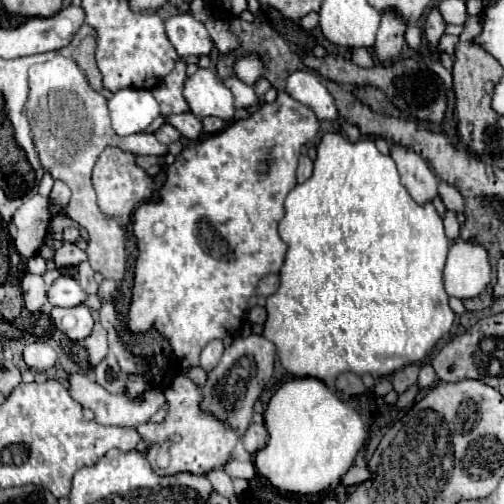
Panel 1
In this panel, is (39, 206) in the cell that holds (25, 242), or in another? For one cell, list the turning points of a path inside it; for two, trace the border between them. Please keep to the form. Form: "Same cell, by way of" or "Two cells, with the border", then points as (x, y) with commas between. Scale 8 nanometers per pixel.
Same cell, by way of (29, 224)

